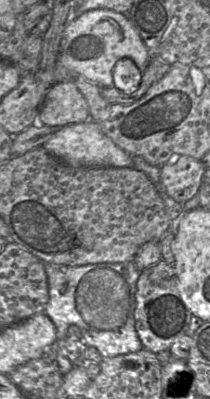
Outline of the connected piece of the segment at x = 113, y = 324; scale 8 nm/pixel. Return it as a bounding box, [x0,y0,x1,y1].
[44,261,144,375]

